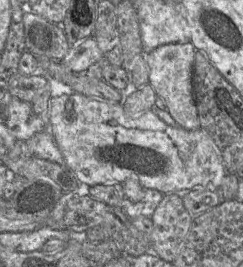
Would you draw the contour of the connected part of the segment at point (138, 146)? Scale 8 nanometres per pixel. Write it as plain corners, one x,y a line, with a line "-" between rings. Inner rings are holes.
76,92
51,97
49,132
62,153
64,164
75,173
83,186
123,184
129,177
136,177
144,189
156,189
163,194
183,189
218,190
227,173
218,148
202,128
187,130
180,126
170,126
151,110
139,116
130,116
124,111
123,105
103,97
85,96

